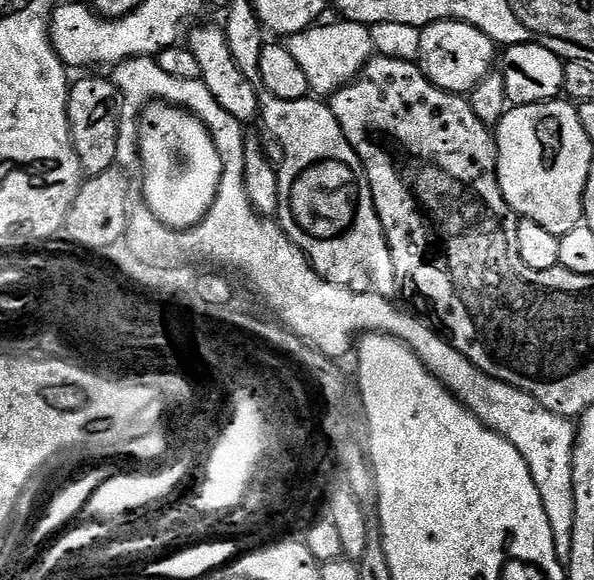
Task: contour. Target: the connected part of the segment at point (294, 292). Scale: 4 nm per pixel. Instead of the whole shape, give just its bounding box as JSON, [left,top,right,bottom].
[112,56,577,525]

